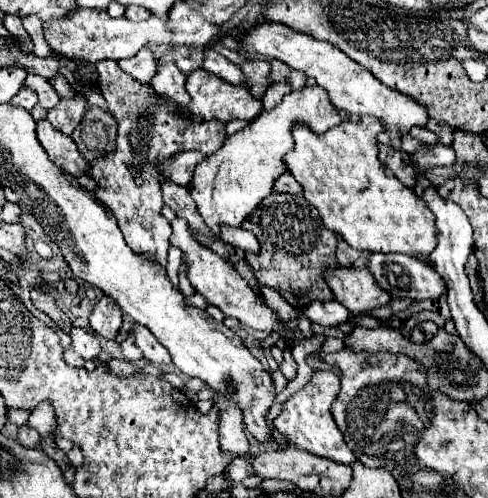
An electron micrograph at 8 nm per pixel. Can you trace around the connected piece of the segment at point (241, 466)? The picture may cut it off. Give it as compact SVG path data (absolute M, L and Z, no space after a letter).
M244 456L234 458L234 460L228 464L226 470L230 470L230 478L234 478L234 482L242 482L244 478L248 478L248 476L254 474L254 472L252 472L252 460L250 460L250 458L244 458Z

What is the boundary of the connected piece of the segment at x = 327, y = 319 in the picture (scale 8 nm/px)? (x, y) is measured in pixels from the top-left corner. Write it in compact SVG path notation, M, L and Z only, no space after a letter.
M312 300L304 308L304 314L310 318L310 322L314 322L318 326L324 326L324 328L338 326L338 324L346 322L348 316L350 316L350 312L338 300L326 300L326 302Z

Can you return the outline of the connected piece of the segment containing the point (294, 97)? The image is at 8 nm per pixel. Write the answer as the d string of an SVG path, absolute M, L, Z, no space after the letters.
M304 86L298 92L286 94L276 108L260 112L260 116L256 116L248 126L226 138L214 156L204 158L204 162L196 166L188 186L206 226L216 236L220 236L222 226L240 228L250 210L254 210L262 198L272 194L274 182L288 170L284 156L294 148L292 130L296 124L308 126L314 134L324 134L340 120L342 118L334 112L328 94L320 86Z

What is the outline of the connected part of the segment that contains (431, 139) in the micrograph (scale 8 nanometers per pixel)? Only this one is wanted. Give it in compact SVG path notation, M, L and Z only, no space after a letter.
M414 126L410 130L409 135L427 144L437 144L439 142L438 136L427 128Z

